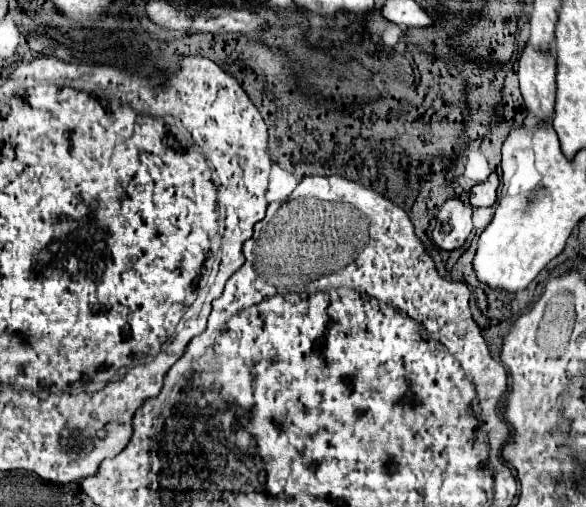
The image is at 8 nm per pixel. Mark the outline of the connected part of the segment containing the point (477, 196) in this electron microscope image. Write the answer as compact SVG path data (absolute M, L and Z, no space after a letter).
M490 174L486 182L480 182L480 184L476 184L470 190L470 204L476 206L476 208L492 206L496 202L496 190L498 190L498 186L500 186L498 176L496 174Z

